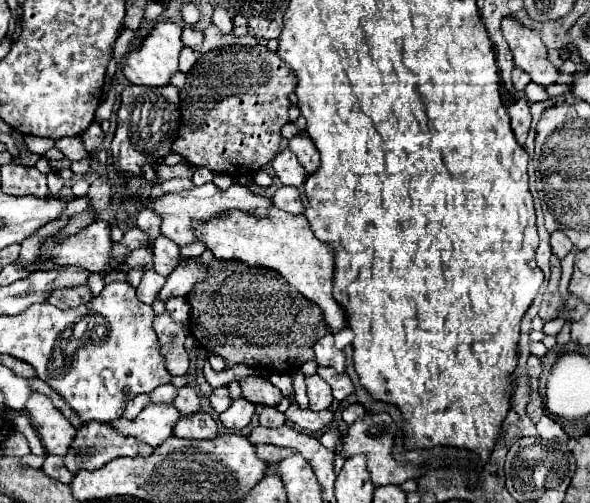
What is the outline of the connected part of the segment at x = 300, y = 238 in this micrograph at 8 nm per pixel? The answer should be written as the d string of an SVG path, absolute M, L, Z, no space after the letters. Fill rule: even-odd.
M272 208L266 218L256 218L244 212L230 212L212 218L206 224L194 224L198 240L220 260L240 260L250 266L266 266L280 272L290 286L300 290L310 302L314 302L322 314L330 332L340 332L348 326L346 310L340 308L332 294L334 286L334 252L326 242L318 242L308 226L304 214L288 214Z

